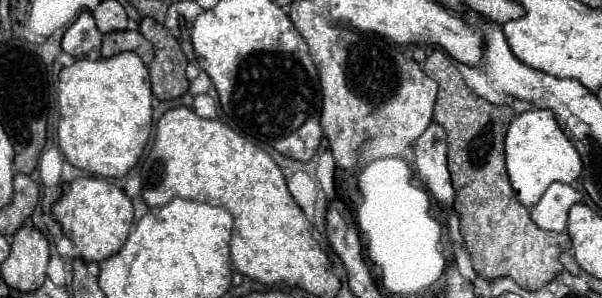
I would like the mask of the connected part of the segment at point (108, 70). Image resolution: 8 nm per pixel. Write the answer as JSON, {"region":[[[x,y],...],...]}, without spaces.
{"region":[[[122,52],[100,60],[76,60],[72,66],[62,68],[58,84],[58,144],[66,160],[76,168],[104,178],[126,176],[138,164],[138,158],[142,156],[146,140],[152,132],[152,98],[148,66],[134,52]]]}

